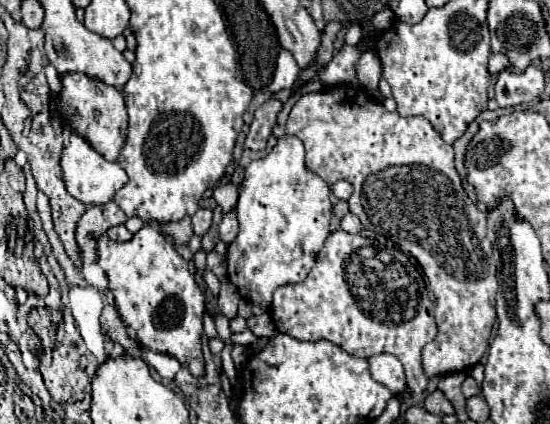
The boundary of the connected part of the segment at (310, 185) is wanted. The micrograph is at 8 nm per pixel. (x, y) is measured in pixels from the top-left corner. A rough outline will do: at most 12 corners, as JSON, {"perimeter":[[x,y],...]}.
{"perimeter":[[284,135],[246,167],[228,279],[270,309],[330,233],[330,187]]}

